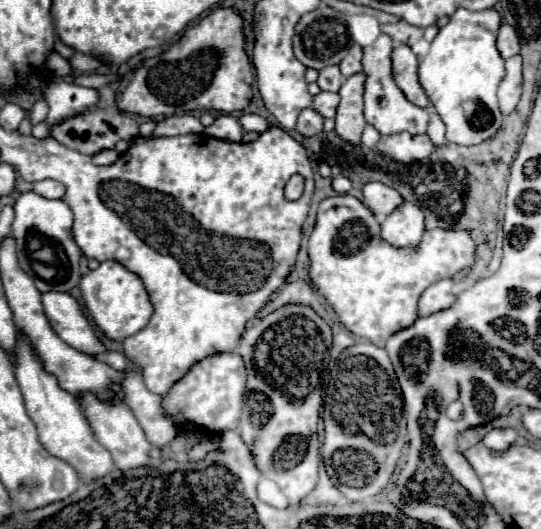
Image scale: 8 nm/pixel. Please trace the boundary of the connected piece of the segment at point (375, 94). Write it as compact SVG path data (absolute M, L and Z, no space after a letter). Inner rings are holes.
M379 35L379 39L363 49L363 73L365 73L365 121L373 125L381 135L387 133L425 133L429 125L429 113L407 101L403 91L397 87L391 73L391 37Z

